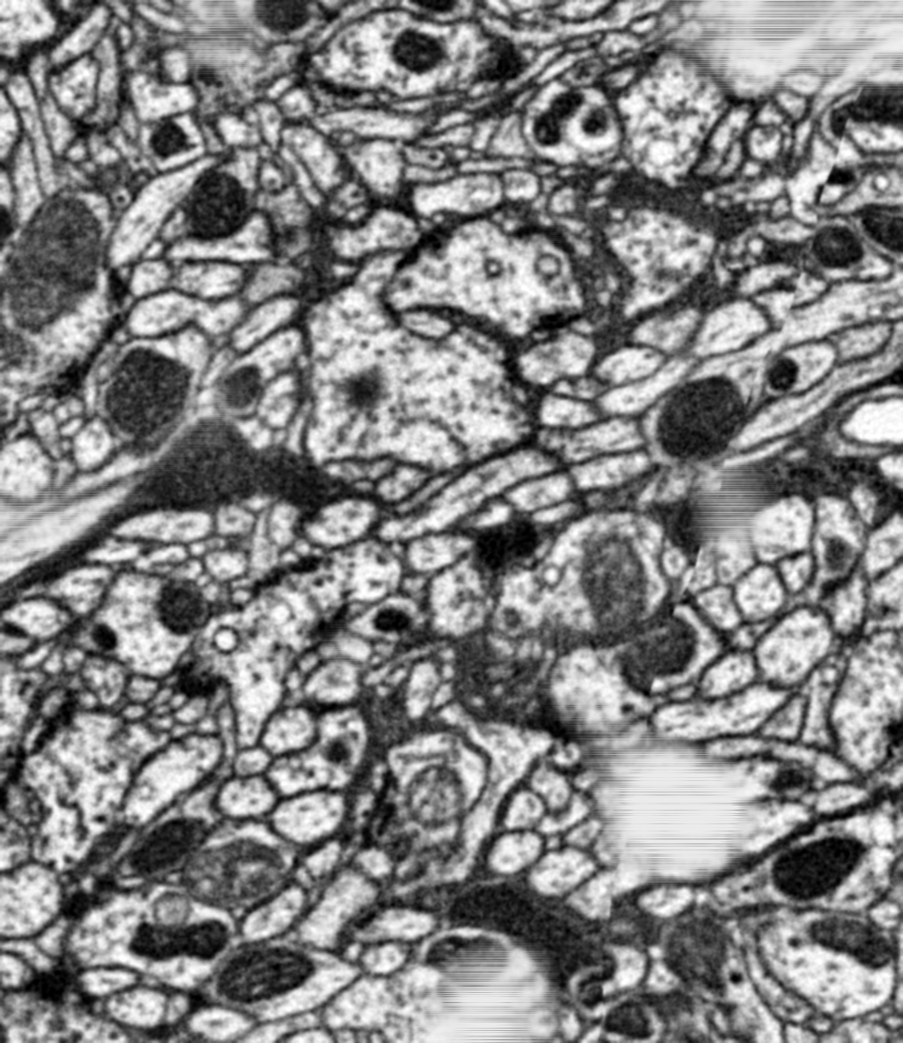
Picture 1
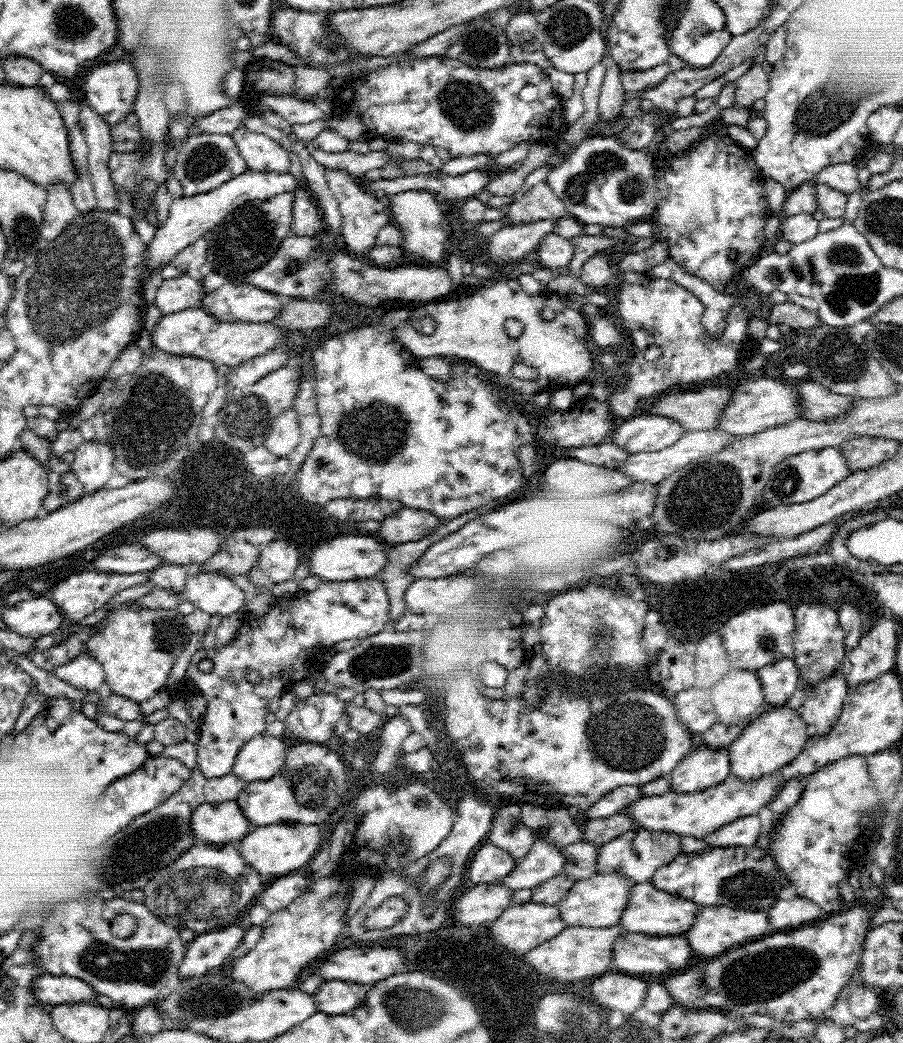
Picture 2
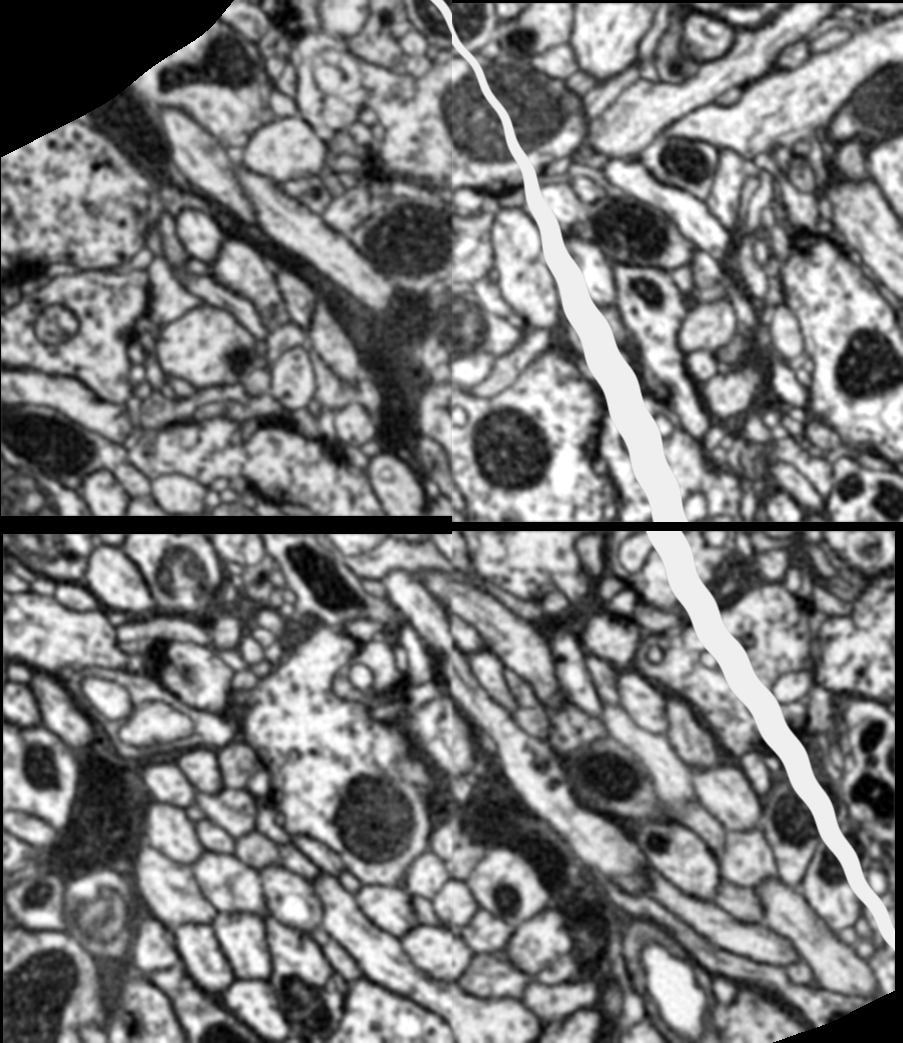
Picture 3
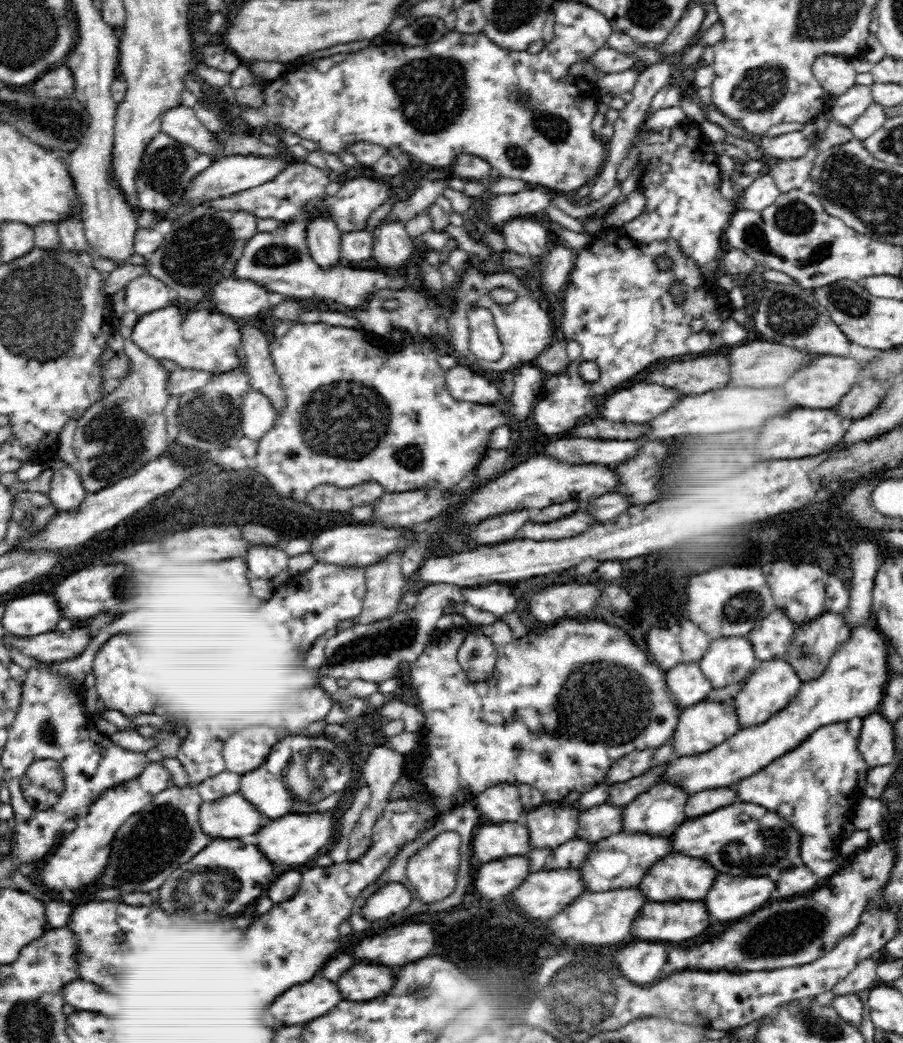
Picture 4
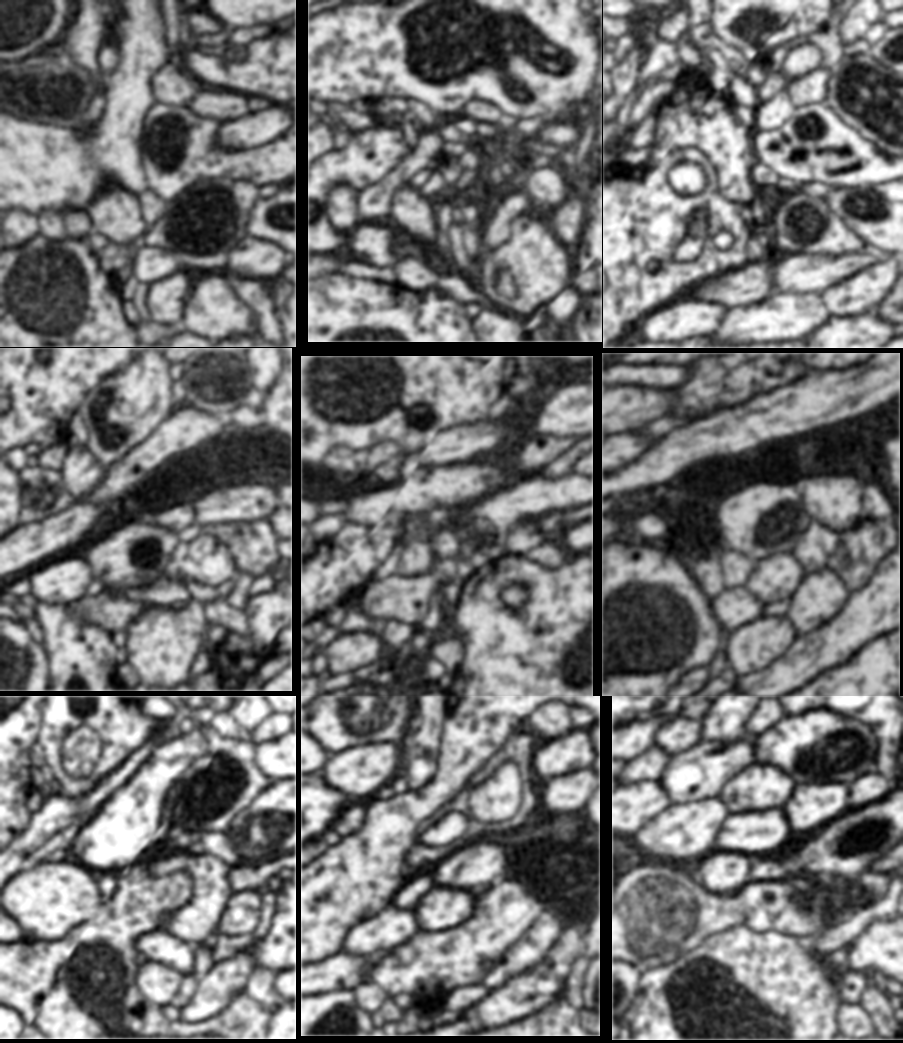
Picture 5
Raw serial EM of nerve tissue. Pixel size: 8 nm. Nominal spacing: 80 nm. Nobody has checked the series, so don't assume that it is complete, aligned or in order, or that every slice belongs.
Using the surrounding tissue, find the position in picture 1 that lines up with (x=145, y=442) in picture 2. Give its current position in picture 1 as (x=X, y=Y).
(x=140, y=425)

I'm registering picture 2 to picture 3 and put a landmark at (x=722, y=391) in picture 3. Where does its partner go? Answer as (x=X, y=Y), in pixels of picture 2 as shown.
(x=425, y=250)

